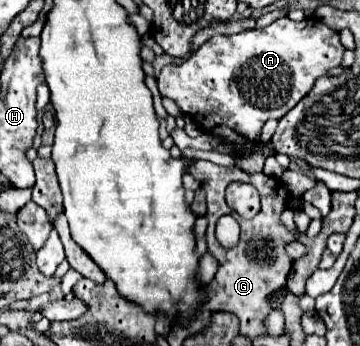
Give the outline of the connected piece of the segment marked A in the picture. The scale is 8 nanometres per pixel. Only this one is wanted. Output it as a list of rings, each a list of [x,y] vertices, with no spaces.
[[[282,17],[282,19],[274,21],[272,25],[268,25],[266,29],[250,29],[250,31],[246,31],[246,33],[236,33],[236,35],[230,35],[230,37],[212,37],[210,41],[206,41],[206,43],[202,45],[202,49],[198,49],[198,53],[192,53],[186,61],[182,61],[182,63],[178,63],[178,65],[168,65],[168,67],[164,67],[164,71],[162,71],[160,77],[158,77],[158,89],[160,89],[160,95],[162,95],[162,97],[172,99],[172,101],[180,107],[182,113],[190,115],[190,117],[198,123],[198,127],[200,127],[202,131],[206,131],[206,133],[210,133],[210,135],[214,135],[214,137],[220,137],[224,143],[230,143],[230,145],[236,145],[236,147],[242,147],[244,151],[248,151],[248,153],[238,153],[238,151],[234,153],[234,163],[236,163],[238,169],[242,169],[242,171],[246,171],[246,173],[262,173],[266,157],[260,153],[260,145],[262,145],[262,143],[260,143],[260,131],[262,131],[264,123],[266,123],[268,119],[280,119],[280,117],[284,117],[302,97],[308,95],[308,91],[312,89],[312,85],[314,85],[314,81],[316,81],[318,77],[326,75],[328,69],[340,65],[342,55],[344,55],[344,47],[342,47],[342,43],[340,43],[338,31],[326,27],[320,19],[308,17],[308,19],[300,21],[300,23],[294,23],[294,21],[290,21],[288,17]]]

